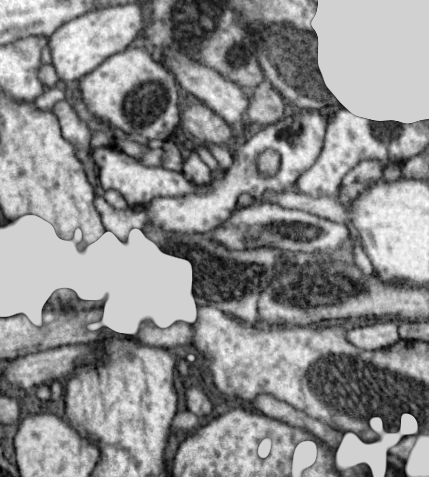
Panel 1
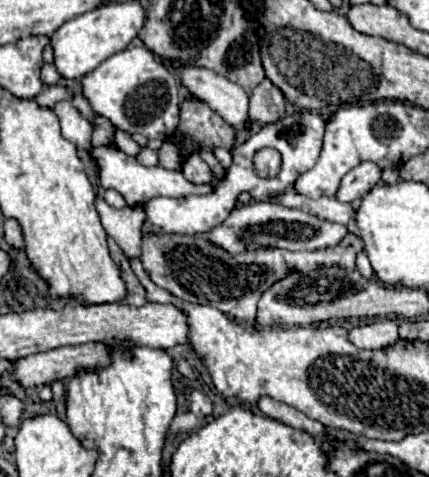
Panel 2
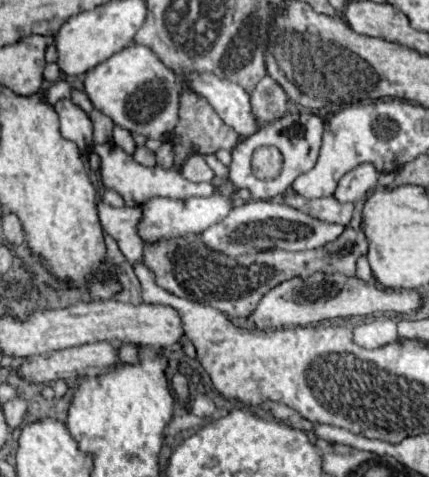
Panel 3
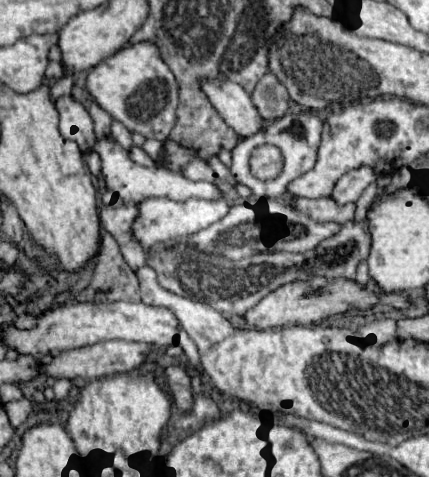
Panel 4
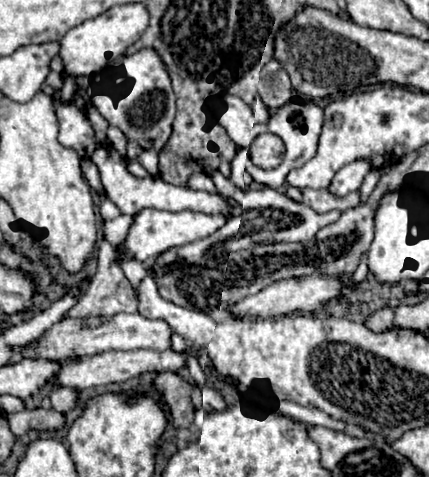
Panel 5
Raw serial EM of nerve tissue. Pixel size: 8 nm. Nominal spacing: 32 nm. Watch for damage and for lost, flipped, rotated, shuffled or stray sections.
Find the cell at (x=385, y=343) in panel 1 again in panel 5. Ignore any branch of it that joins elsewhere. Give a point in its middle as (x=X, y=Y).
(x=383, y=320)

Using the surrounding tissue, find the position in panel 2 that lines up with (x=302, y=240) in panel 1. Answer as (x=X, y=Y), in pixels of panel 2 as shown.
(x=302, y=240)

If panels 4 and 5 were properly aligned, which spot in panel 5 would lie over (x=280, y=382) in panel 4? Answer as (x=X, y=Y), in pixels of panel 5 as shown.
(x=281, y=371)

